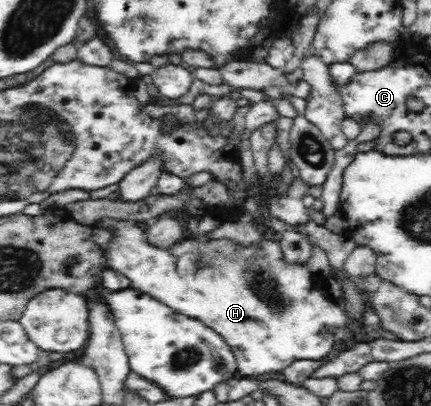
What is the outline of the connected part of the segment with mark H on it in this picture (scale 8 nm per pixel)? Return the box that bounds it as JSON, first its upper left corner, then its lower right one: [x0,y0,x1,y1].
[93,217,385,377]

